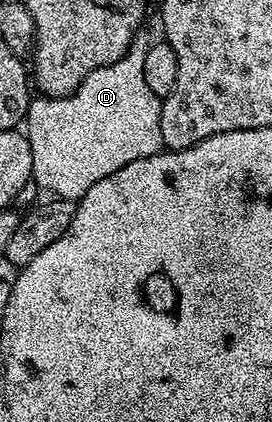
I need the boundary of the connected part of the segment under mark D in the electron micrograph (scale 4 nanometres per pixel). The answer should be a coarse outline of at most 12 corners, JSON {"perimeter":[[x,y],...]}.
{"perimeter":[[144,49],[30,101],[34,183],[80,200],[162,149]]}

